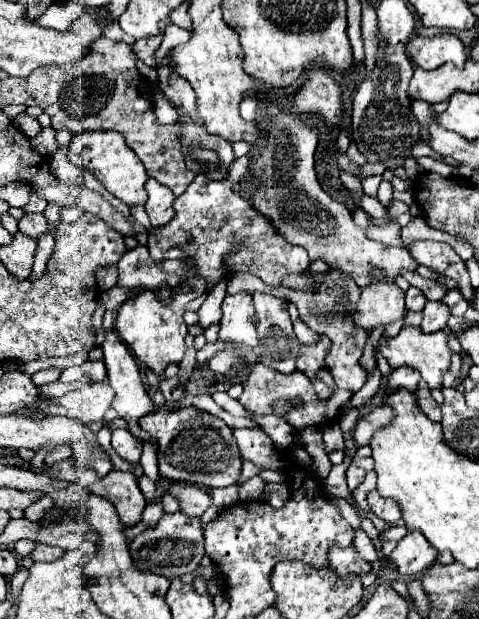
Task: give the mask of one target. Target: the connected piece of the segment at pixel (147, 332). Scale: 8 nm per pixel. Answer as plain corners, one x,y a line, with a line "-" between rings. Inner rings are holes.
199,275
187,277
169,301
159,299
155,291
141,291
119,307
115,319
115,331
131,347
133,355
139,361
143,361
157,375
163,375
169,363
179,363
181,357
185,355
185,335
187,335
187,325
183,321
185,303
203,295
205,291
207,291
207,283
203,283

